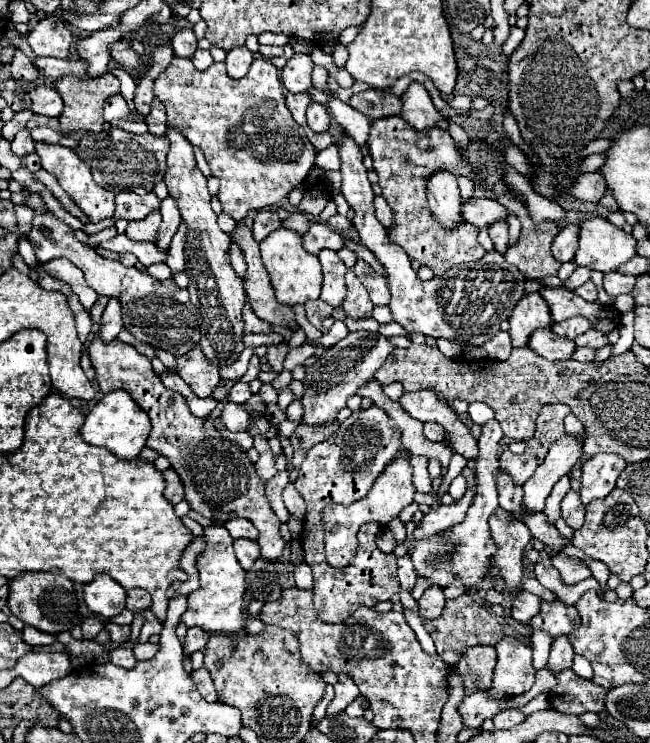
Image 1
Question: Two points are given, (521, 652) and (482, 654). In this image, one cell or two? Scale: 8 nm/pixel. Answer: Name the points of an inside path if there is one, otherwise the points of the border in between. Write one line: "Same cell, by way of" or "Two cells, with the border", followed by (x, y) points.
Two cells, with the border (488, 691), (488, 688), (491, 688), (493, 671), (495, 670), (496, 665), (496, 649), (494, 648), (494, 646)

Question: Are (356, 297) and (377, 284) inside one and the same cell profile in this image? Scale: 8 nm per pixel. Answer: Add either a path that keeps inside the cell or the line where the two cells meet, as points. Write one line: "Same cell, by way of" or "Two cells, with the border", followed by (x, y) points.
Two cells, with the border (352, 268), (361, 280), (361, 283), (367, 288), (374, 306)

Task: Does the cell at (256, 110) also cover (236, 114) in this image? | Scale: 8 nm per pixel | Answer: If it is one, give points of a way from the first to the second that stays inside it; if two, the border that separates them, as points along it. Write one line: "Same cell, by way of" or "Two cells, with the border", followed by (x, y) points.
Same cell, by way of (248, 102)

